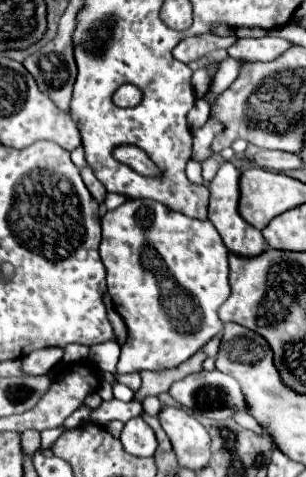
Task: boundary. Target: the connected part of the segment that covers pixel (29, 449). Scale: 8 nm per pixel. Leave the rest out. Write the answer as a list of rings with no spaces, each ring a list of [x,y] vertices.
[[[24,431],[24,433],[20,433],[20,439],[22,439],[22,451],[30,459],[34,459],[36,449],[40,449],[40,433],[38,431]]]

